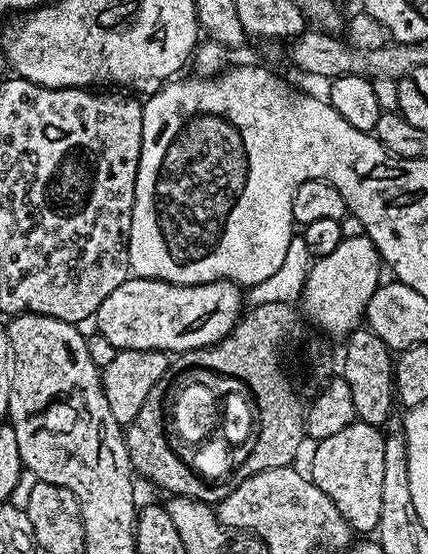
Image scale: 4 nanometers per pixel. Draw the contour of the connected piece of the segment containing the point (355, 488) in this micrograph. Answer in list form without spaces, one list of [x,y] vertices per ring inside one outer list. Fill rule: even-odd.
[[[354,422],[345,425],[341,433],[325,437],[314,444],[309,478],[337,505],[341,517],[351,526],[352,532],[374,532],[381,521],[381,489],[385,474],[385,435],[380,428],[368,423]]]

